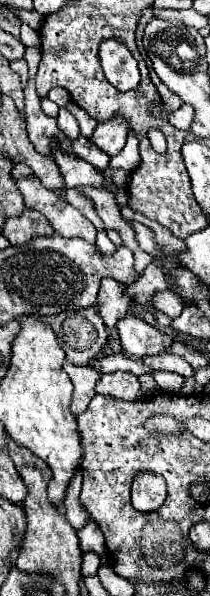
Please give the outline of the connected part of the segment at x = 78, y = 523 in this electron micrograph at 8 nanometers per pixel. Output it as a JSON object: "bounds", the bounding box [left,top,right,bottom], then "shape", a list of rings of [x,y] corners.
{"bounds":[63,471,91,531],"shape":[[[77,471],[77,475],[73,477],[73,481],[71,481],[69,489],[67,489],[67,497],[65,497],[65,503],[63,503],[63,507],[65,507],[65,517],[67,517],[67,521],[71,523],[71,527],[77,529],[77,531],[83,529],[83,527],[89,523],[89,519],[91,519],[91,515],[89,515],[89,513],[85,511],[85,507],[79,503],[81,481],[83,481],[81,471]]]}

